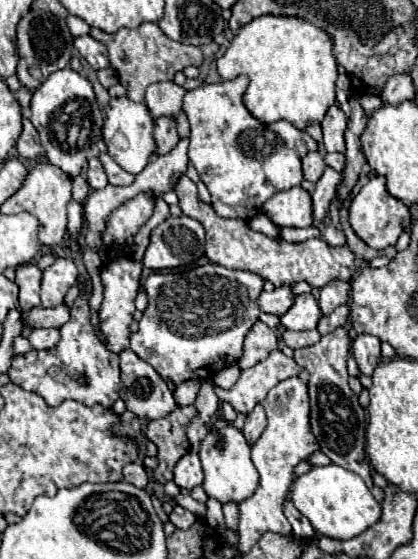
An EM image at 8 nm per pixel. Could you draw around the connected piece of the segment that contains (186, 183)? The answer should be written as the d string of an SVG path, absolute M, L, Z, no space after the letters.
M183 174L175 186L179 196L179 208L185 216L199 220L205 228L205 256L225 268L235 270L249 270L259 274L263 280L269 280L274 286L293 286L295 282L305 280L313 288L323 288L331 280L345 280L349 282L357 272L355 254L347 246L333 248L323 242L323 238L313 238L301 244L285 242L283 238L269 238L265 234L253 232L245 220L229 220L221 218L209 204L201 202L197 196L197 186Z

